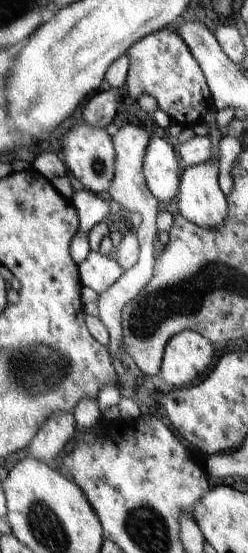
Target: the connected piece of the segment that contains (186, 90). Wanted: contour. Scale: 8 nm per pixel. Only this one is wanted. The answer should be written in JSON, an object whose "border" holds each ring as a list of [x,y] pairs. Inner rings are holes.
{"border":[[[166,27],[143,37],[125,54],[130,59],[125,83],[127,96],[135,101],[143,94],[152,96],[157,102],[158,110],[164,111],[174,123],[184,127],[204,120],[207,112],[212,109],[212,96],[202,69],[174,28]]]}

